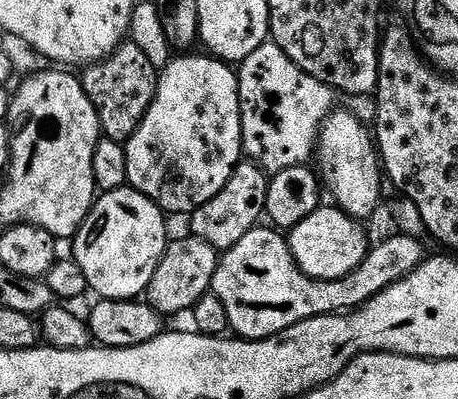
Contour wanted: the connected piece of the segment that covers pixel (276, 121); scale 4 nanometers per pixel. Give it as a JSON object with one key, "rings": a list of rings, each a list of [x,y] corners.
{"rings":[[[273,41],[243,60],[237,78],[244,156],[267,173],[310,164],[321,128],[332,114],[336,92],[305,73]]]}

